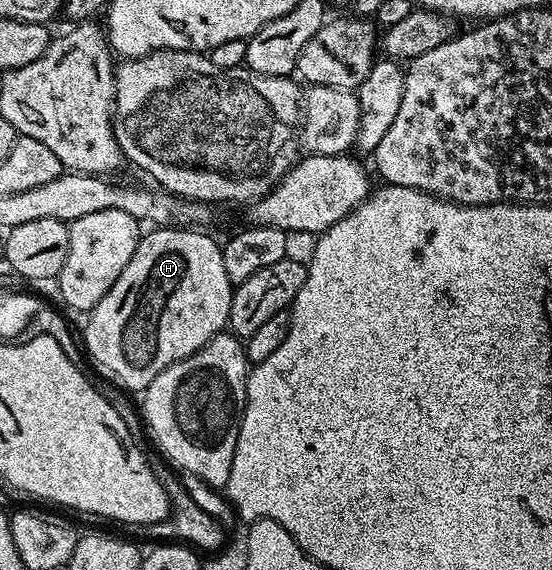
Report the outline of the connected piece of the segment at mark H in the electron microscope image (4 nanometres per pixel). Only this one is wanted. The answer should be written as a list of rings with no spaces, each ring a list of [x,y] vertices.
[[[151,228],[139,239],[133,260],[117,276],[113,288],[86,315],[87,327],[81,336],[86,357],[103,378],[120,391],[142,392],[165,368],[193,356],[209,339],[224,333],[229,326],[233,284],[225,272],[222,245],[199,228]]]

